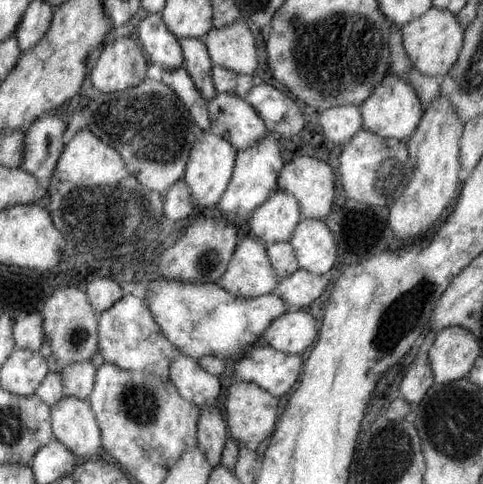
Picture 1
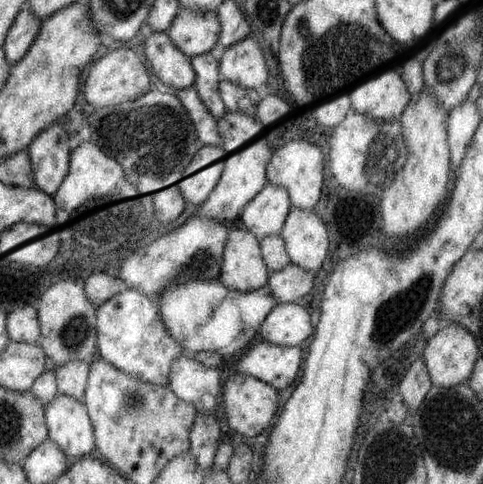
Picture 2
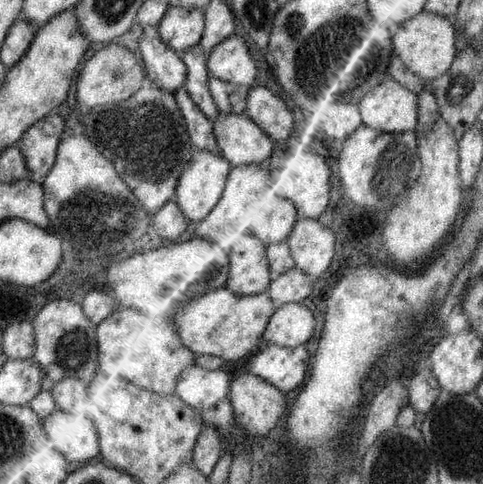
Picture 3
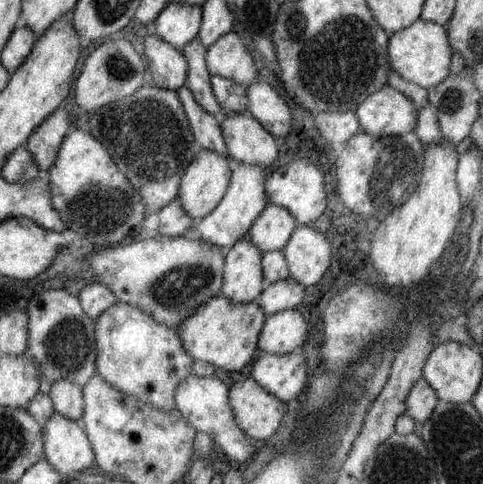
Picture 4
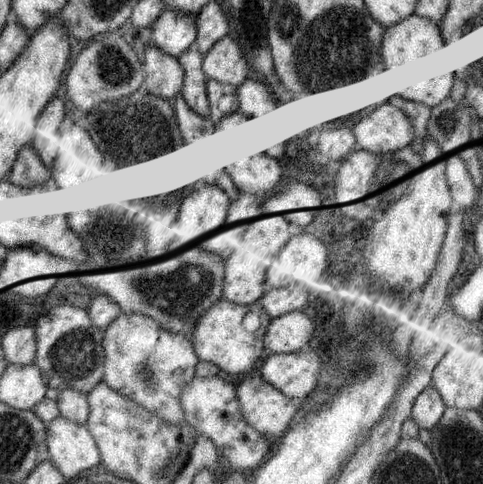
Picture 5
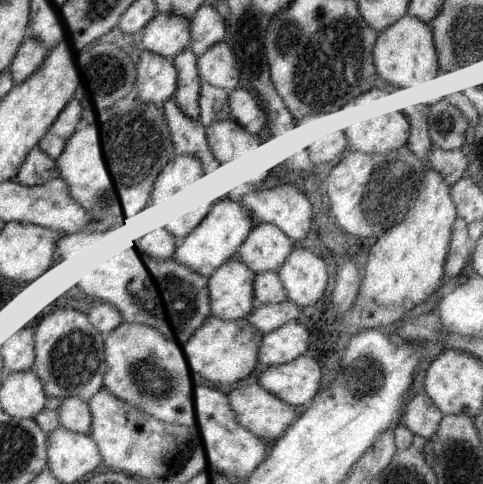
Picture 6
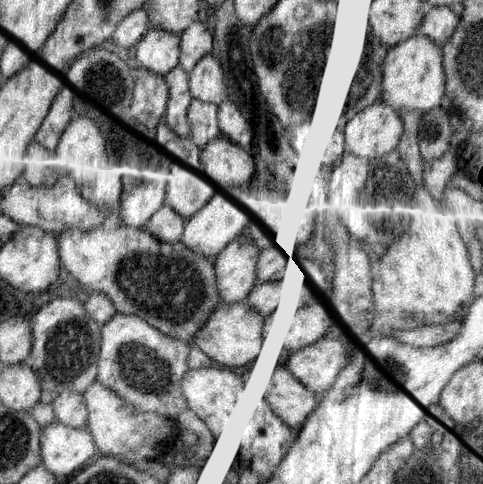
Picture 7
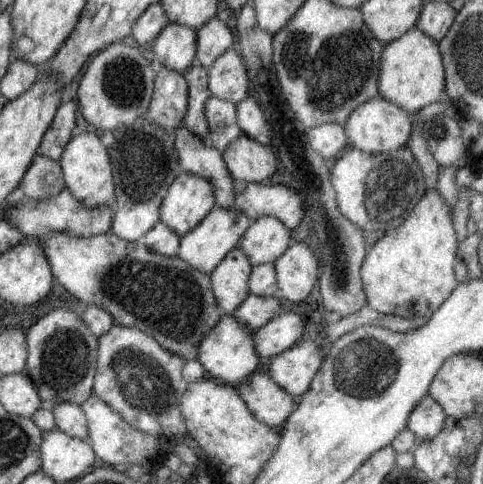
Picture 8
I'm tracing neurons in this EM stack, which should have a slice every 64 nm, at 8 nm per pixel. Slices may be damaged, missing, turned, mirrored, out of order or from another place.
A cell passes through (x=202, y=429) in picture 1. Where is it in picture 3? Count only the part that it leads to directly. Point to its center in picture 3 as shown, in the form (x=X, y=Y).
(x=206, y=454)

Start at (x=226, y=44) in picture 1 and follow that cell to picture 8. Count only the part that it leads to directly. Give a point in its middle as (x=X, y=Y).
(x=227, y=80)

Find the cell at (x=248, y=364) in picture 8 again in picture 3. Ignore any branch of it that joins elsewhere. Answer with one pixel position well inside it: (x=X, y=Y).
(x=224, y=325)

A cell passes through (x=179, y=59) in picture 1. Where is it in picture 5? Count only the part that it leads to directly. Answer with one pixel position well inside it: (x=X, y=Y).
(x=164, y=77)

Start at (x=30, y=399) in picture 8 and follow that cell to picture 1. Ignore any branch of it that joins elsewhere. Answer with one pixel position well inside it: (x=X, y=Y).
(x=22, y=372)

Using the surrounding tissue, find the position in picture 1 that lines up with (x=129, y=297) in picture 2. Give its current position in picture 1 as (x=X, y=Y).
(x=129, y=305)

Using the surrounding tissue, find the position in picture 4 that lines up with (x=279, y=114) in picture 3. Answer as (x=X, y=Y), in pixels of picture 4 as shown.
(x=283, y=109)

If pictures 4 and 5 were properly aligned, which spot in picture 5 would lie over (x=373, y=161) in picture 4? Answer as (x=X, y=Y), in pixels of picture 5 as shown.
(x=371, y=174)

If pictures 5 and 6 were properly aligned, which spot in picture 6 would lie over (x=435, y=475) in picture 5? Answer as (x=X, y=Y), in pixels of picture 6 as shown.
(x=429, y=478)

